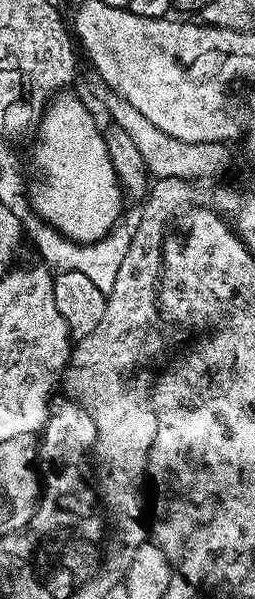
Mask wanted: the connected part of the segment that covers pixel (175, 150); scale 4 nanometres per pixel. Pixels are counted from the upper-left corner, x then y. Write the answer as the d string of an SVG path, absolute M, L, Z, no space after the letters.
M99 85L95 95L103 102L104 109L111 114L110 122L121 125L121 129L125 129L125 134L133 140L137 150L141 152L148 176L155 179L177 177L188 181L200 181L199 179L213 178L218 171L223 171L230 165L231 155L224 144L177 141L177 137L169 137L169 133L157 129L157 125L153 125L146 117L141 117L141 113L137 113L137 109L129 105L129 101L125 101L110 87Z

